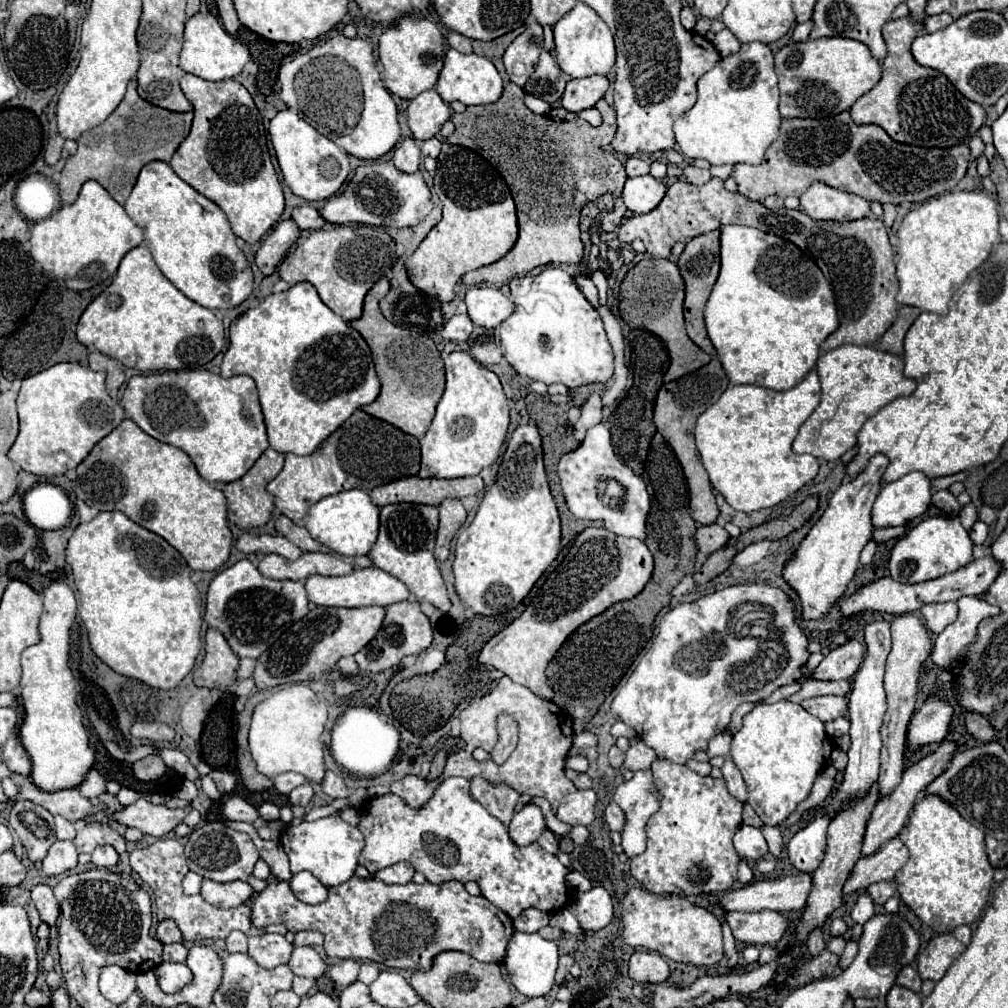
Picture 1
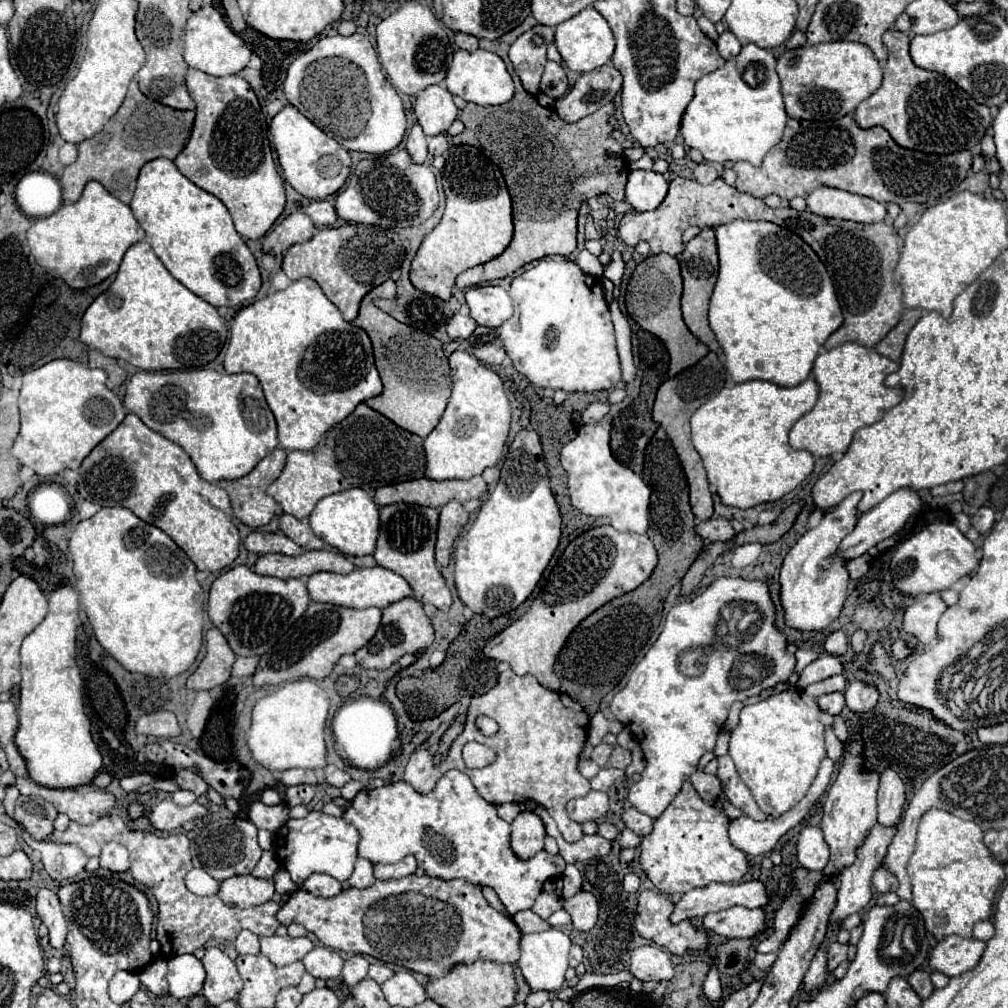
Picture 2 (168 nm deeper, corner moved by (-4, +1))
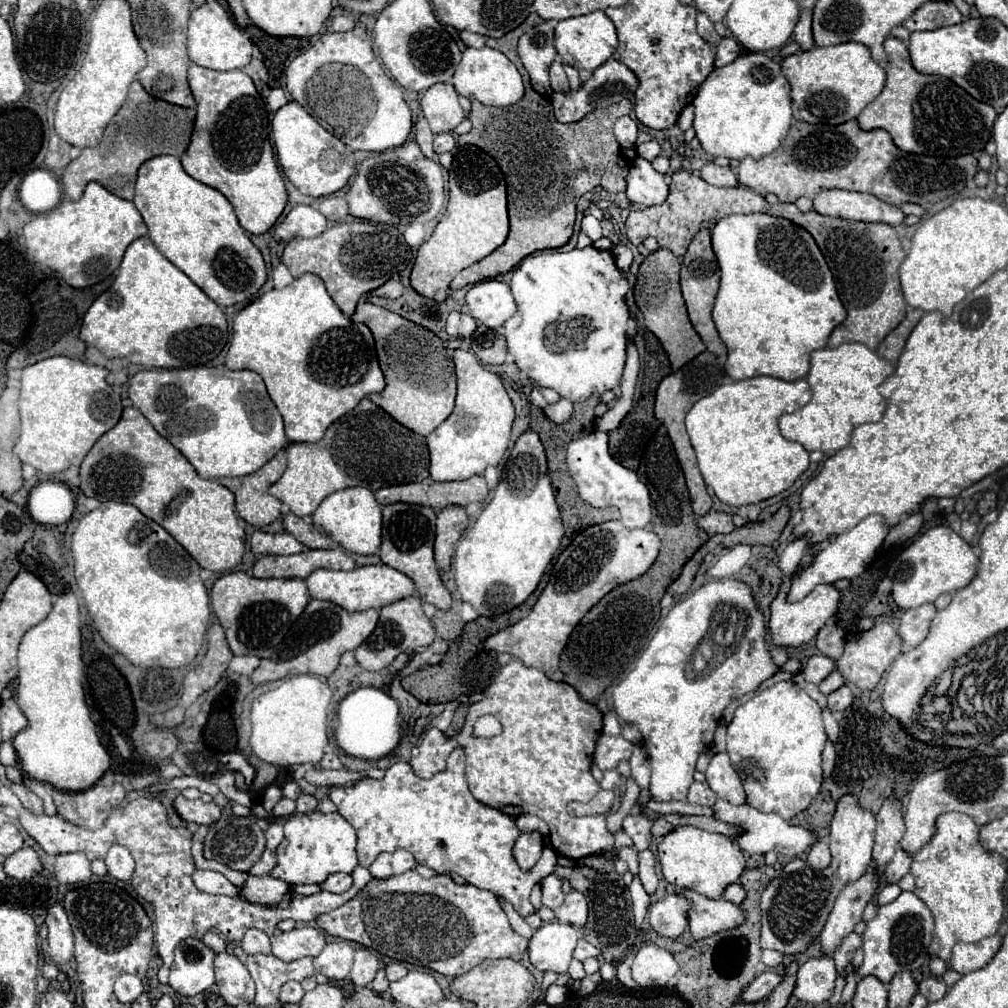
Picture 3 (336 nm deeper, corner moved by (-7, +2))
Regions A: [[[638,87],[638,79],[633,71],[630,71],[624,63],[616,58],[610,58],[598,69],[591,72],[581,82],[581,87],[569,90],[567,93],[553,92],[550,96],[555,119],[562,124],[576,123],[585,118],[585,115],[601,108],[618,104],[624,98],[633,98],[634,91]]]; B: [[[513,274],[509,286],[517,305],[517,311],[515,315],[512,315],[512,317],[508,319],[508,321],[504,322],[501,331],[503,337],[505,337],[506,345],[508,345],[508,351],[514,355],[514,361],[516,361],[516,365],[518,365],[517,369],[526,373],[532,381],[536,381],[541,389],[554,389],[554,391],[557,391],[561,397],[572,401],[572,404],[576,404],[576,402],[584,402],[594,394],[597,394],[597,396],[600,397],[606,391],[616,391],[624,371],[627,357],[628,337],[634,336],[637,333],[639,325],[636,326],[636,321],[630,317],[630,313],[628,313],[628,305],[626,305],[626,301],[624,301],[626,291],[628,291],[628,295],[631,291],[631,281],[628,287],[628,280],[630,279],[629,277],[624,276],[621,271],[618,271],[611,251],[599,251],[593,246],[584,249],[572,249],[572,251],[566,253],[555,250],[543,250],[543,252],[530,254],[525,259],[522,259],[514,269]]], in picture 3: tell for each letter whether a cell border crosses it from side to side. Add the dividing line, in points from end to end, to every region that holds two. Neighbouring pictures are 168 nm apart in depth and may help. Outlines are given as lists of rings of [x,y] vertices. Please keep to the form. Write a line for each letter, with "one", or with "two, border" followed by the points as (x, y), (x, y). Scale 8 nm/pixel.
A: one
B: one

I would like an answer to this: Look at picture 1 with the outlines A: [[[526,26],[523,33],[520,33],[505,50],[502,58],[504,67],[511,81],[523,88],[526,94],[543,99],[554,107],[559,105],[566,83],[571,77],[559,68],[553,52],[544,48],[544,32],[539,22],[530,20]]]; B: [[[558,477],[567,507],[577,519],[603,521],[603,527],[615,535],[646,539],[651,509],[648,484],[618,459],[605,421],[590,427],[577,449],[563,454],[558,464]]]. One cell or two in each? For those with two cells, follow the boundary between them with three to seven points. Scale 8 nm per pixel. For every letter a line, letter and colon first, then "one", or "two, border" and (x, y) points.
A: two, border (544, 48), (540, 52), (537, 62), (523, 87)
B: one

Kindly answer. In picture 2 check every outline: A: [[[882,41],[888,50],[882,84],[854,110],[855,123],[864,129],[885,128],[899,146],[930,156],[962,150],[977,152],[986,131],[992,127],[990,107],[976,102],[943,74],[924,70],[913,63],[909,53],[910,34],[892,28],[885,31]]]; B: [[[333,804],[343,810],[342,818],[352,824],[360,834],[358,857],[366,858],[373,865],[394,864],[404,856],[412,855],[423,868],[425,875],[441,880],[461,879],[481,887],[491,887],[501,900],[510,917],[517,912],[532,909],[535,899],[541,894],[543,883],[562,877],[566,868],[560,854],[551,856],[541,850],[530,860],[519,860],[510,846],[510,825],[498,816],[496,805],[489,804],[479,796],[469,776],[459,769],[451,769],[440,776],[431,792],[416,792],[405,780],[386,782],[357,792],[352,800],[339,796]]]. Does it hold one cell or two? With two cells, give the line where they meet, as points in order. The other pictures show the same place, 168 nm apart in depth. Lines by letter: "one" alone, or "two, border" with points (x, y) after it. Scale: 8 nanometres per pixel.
A: one
B: one

